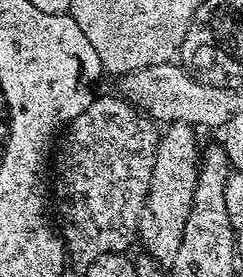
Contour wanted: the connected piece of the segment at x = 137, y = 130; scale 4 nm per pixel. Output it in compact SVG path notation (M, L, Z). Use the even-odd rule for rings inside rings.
M118 94L102 95L92 99L85 113L73 117L53 151L53 207L59 210L57 227L66 254L82 261L126 252L127 246L136 242L139 214L149 193L149 177L153 177L153 161L161 134L160 128L126 99Z

